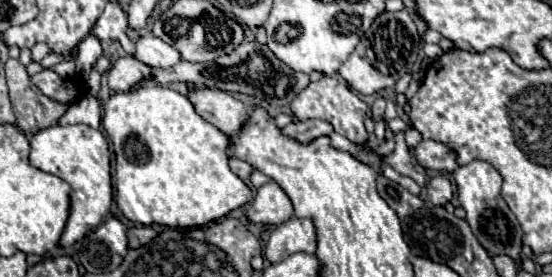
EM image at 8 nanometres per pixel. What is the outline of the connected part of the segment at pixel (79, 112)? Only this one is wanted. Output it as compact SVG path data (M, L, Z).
M86 97L86 99L80 99L80 103L74 103L66 115L60 119L62 125L68 125L68 123L86 123L94 129L100 127L100 103L98 99L94 97Z

